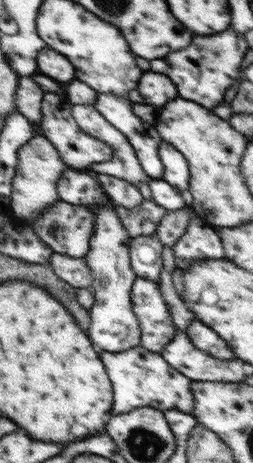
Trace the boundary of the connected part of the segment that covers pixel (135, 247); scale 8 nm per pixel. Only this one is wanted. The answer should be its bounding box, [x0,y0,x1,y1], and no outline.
[130,235,165,283]

